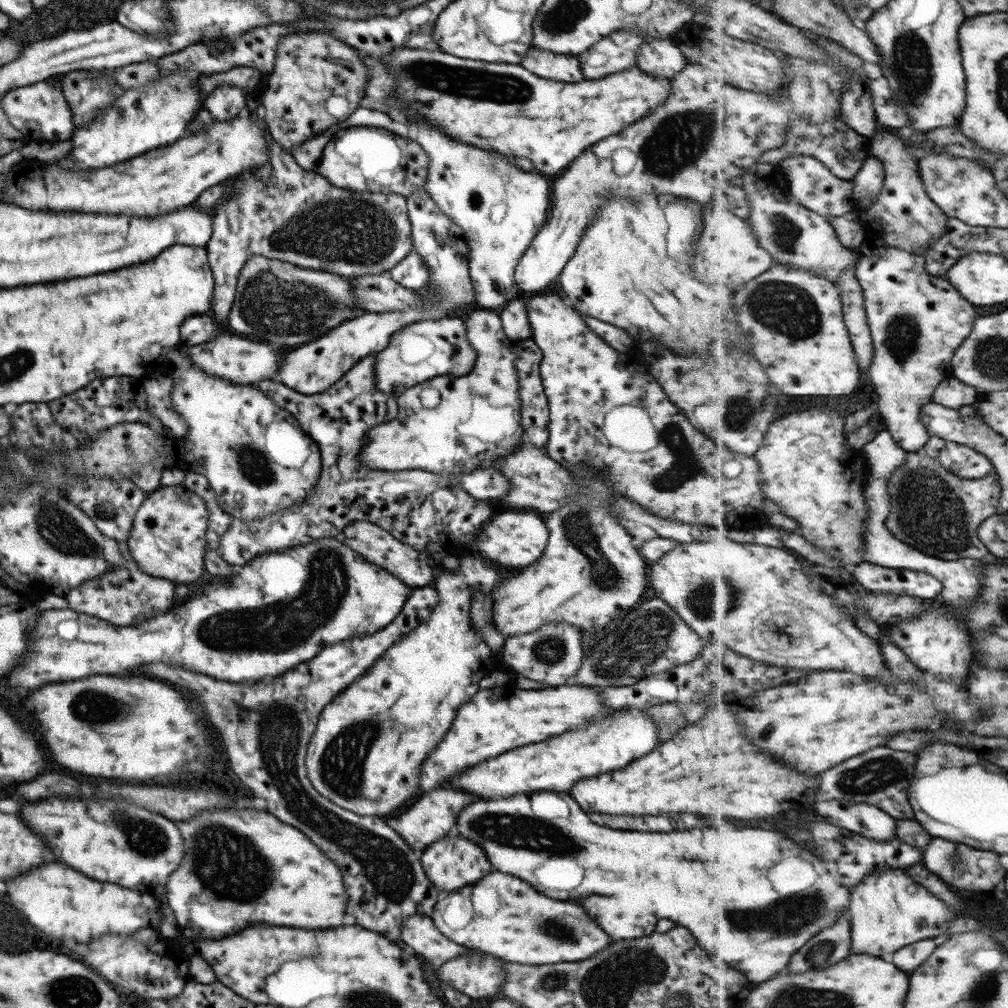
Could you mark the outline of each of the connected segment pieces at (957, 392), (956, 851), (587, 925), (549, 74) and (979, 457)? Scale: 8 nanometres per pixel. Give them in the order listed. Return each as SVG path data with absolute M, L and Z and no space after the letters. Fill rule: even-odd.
M947 378L936 388L934 401L947 408L973 405L979 398L978 390L957 378Z
M932 838L924 852L923 862L931 872L961 890L993 890L999 882L1007 878L1007 870L1001 866L999 855L996 852L971 848L967 844Z
M493 869L472 885L443 894L429 917L437 931L451 942L464 945L469 950L481 950L500 960L507 960L507 963L539 966L585 960L611 942L608 934L601 932L601 927L583 912L583 908L545 898L527 882L499 874ZM450 896L459 896L463 900L463 906L467 906L463 912L471 912L472 905L474 916L461 929L449 928L442 920L441 916L445 918L449 912L445 907Z
M530 46L520 64L535 76L560 83L575 83L584 80L577 57L570 54L553 54Z
M933 436L923 452L940 462L949 472L965 479L986 477L993 469L992 460L969 445Z

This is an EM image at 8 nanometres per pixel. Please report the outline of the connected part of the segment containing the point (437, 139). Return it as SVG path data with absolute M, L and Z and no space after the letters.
M358 49L357 52L363 64L368 68L368 79L365 91L363 91L364 98L371 98L373 108L381 108L381 112L384 112L391 120L407 124L411 140L419 144L427 153L430 166L428 166L425 181L425 192L432 202L436 204L436 207L461 230L461 238L463 238L468 248L468 275L471 287L473 287L473 293L475 293L472 306L496 311L501 309L508 303L507 300L513 300L515 294L517 294L518 288L514 281L514 268L519 257L525 252L535 233L547 220L546 214L548 213L550 197L548 193L550 187L549 178L539 172L528 173L517 169L517 167L513 166L511 157L507 157L509 158L507 160L507 158L499 156L492 150L481 150L470 144L453 140L434 126L430 126L430 124L426 124L422 120L414 120L412 116L408 116L402 108L399 108L396 105L396 100L394 100L394 82L397 77L388 68L390 52L386 56L369 56Z

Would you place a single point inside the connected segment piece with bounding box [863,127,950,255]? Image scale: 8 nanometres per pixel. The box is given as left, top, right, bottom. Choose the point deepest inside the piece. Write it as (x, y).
(911, 220)

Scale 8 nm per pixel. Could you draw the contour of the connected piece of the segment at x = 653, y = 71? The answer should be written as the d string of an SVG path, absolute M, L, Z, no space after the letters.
M653 38L639 46L634 66L649 76L669 79L685 65L682 52L671 44L669 38Z

